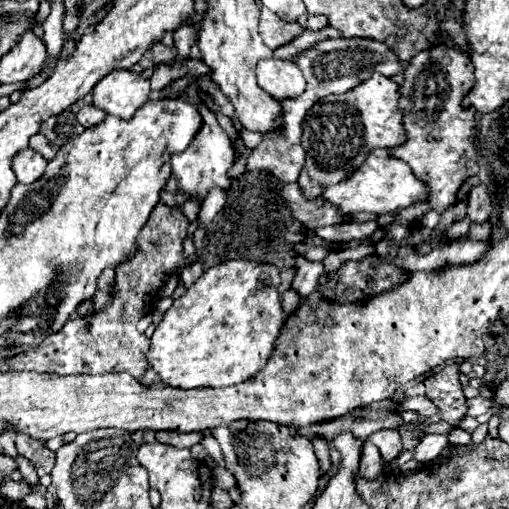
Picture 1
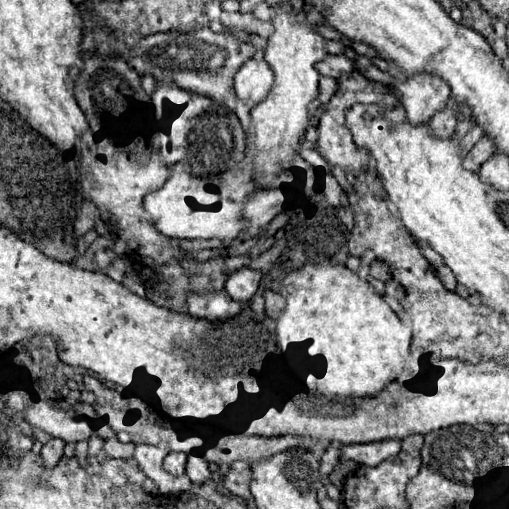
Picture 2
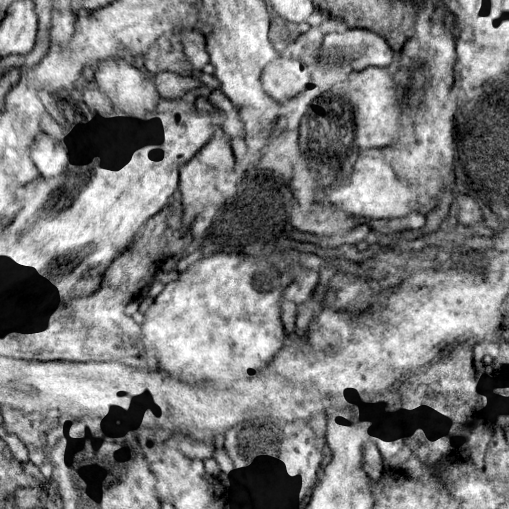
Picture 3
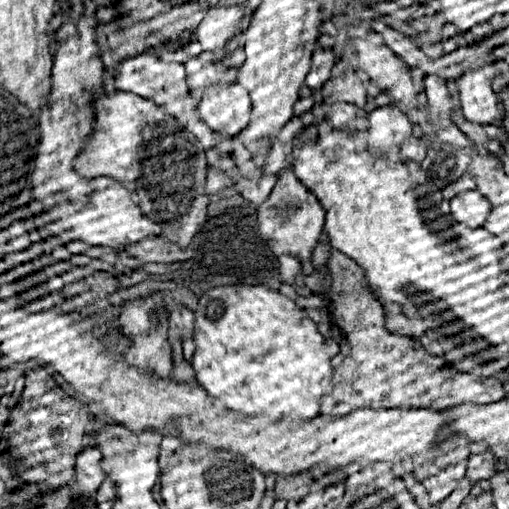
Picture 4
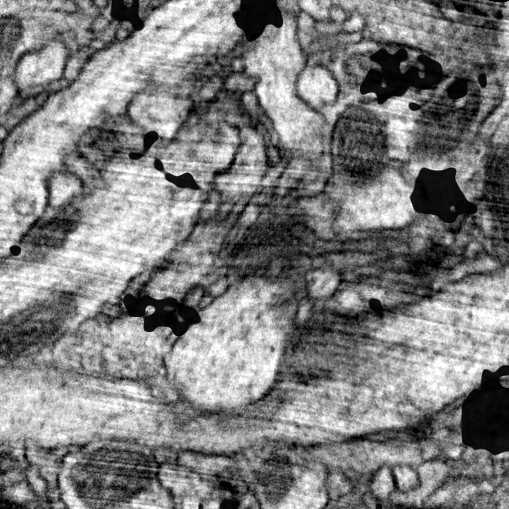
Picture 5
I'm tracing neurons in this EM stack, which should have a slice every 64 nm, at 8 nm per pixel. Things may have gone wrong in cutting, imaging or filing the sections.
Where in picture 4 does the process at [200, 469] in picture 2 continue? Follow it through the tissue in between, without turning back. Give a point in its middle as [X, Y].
[104, 497]

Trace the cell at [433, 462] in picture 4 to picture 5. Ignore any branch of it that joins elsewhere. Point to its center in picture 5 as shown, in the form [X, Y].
[41, 460]

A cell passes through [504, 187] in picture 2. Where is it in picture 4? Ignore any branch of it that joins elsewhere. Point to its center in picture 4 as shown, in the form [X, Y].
[469, 207]

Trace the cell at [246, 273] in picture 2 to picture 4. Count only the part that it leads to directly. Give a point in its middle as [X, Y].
[181, 321]

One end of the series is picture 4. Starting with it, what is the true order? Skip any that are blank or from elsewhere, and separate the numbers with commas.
4, 3, 1, 5, 2

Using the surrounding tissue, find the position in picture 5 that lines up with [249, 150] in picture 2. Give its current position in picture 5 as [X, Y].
[328, 155]

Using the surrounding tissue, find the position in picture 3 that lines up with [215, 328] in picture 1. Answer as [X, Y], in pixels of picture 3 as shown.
[211, 317]

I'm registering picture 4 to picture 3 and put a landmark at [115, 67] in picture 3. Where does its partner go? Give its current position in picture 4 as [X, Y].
[392, 115]

